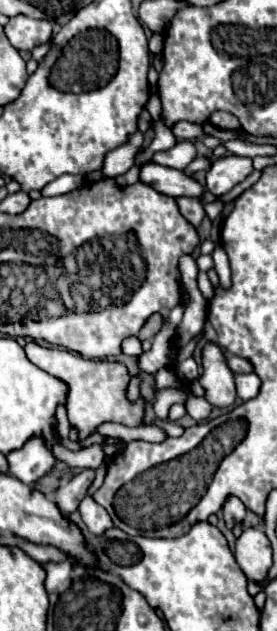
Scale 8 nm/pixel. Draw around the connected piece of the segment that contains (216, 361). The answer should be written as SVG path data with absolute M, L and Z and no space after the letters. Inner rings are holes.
M206 343L202 347L202 375L200 385L206 389L206 401L214 407L228 407L236 399L234 373L230 371L224 349L216 343Z

